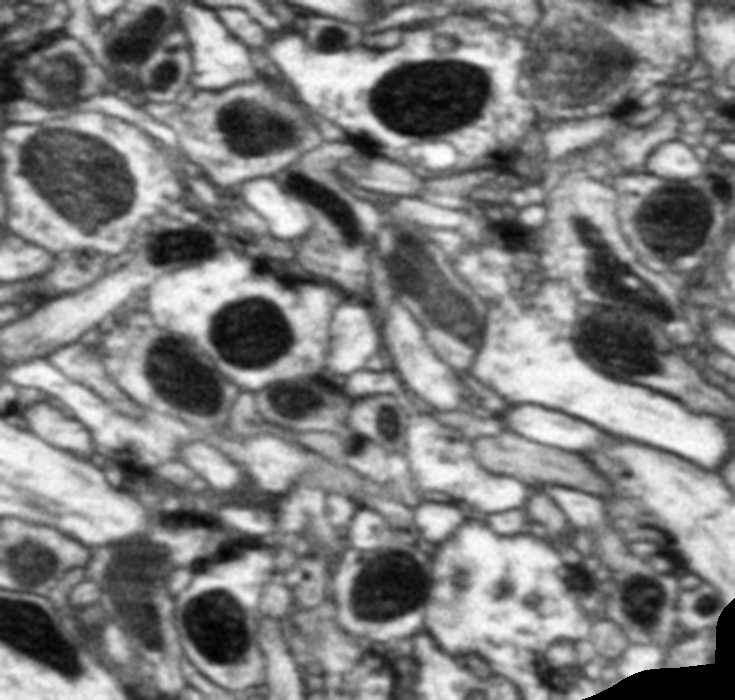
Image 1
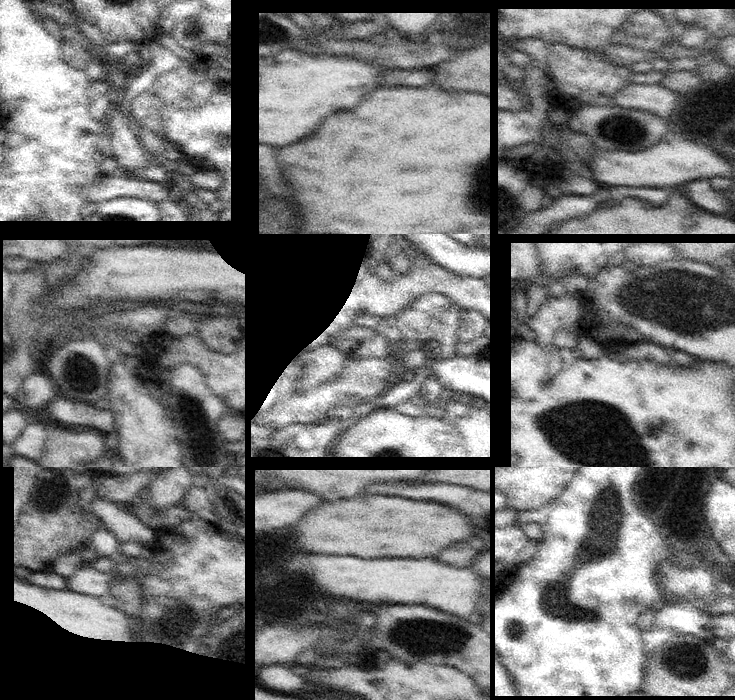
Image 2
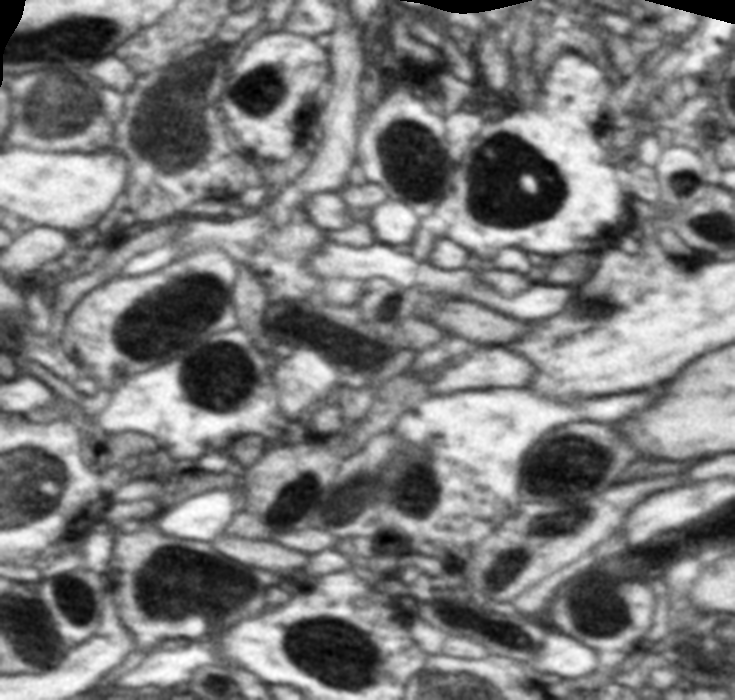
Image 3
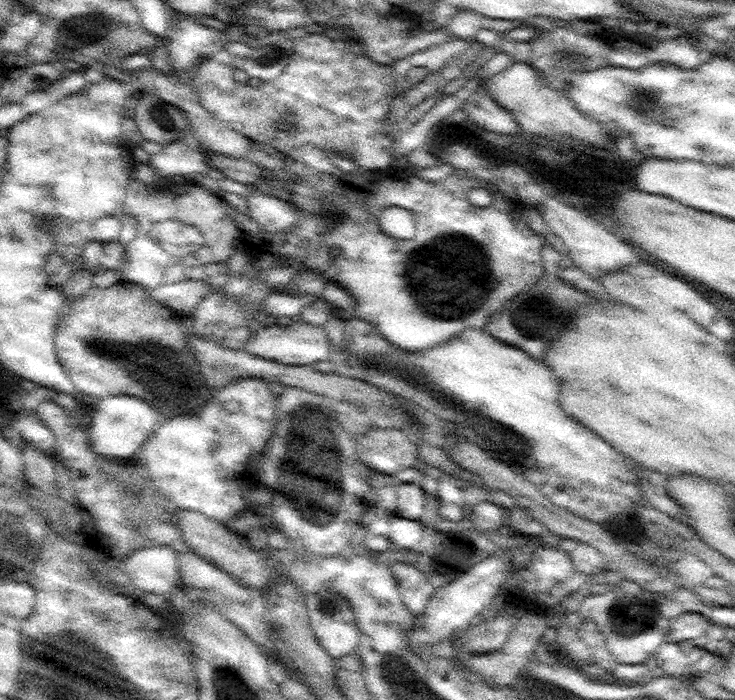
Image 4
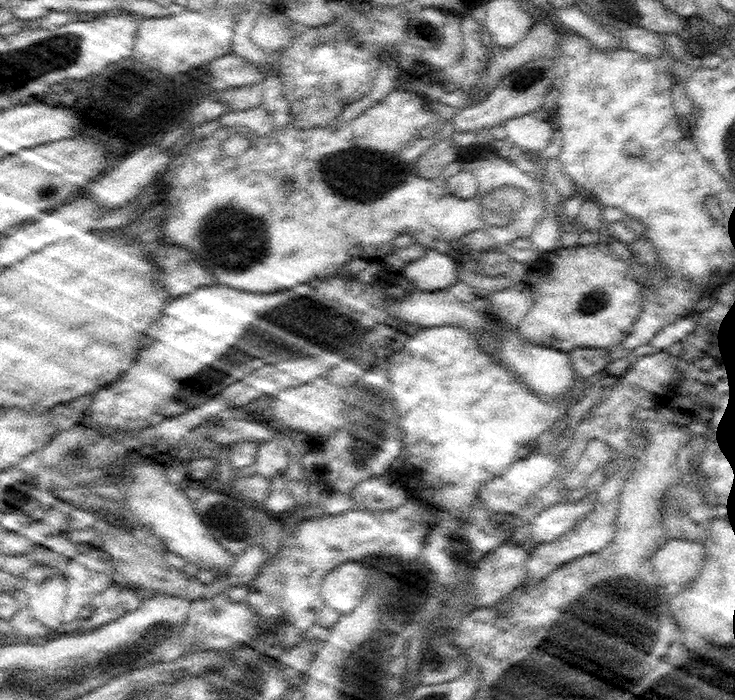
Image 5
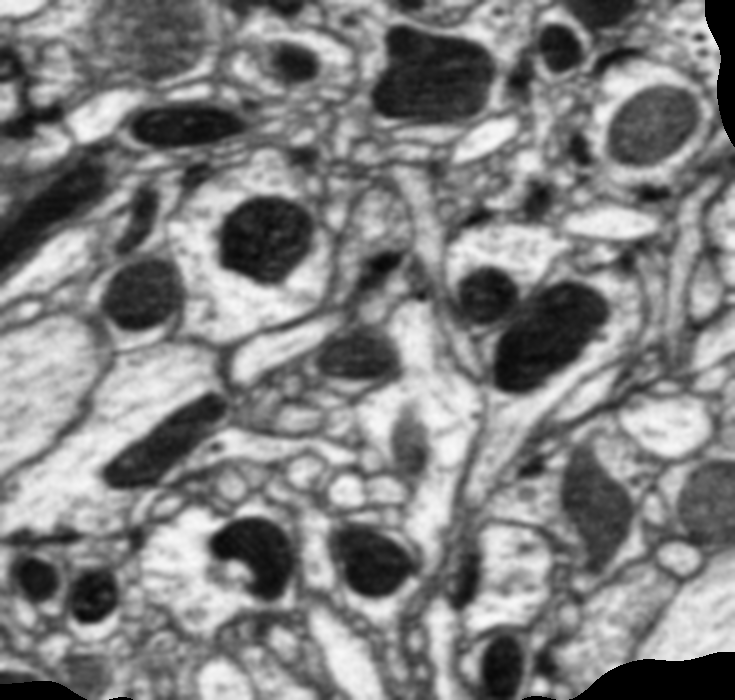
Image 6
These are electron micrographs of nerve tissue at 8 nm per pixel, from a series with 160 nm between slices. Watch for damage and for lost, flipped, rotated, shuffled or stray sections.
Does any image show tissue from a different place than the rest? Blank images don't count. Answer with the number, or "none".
none

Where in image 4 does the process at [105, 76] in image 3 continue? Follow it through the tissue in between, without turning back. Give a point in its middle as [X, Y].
[15, 600]

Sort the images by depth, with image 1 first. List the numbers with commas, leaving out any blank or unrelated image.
1, 3, 6, 4, 5, 2

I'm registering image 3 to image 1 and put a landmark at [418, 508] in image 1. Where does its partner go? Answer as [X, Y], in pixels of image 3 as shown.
[429, 253]

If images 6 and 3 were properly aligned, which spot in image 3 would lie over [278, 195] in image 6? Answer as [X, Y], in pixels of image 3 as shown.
[386, 529]

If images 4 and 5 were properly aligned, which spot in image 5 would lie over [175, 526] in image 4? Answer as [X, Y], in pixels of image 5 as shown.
[502, 488]

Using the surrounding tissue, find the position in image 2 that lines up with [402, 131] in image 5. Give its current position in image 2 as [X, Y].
[546, 464]

